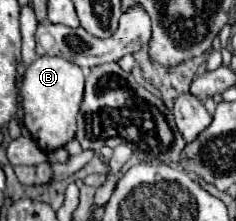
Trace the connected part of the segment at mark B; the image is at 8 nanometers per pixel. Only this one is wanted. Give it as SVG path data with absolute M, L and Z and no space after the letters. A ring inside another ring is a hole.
M37 57L21 77L21 107L23 107L23 125L35 139L41 151L53 153L65 147L75 137L75 121L79 113L79 105L83 101L85 77L79 65L63 59L63 57Z

